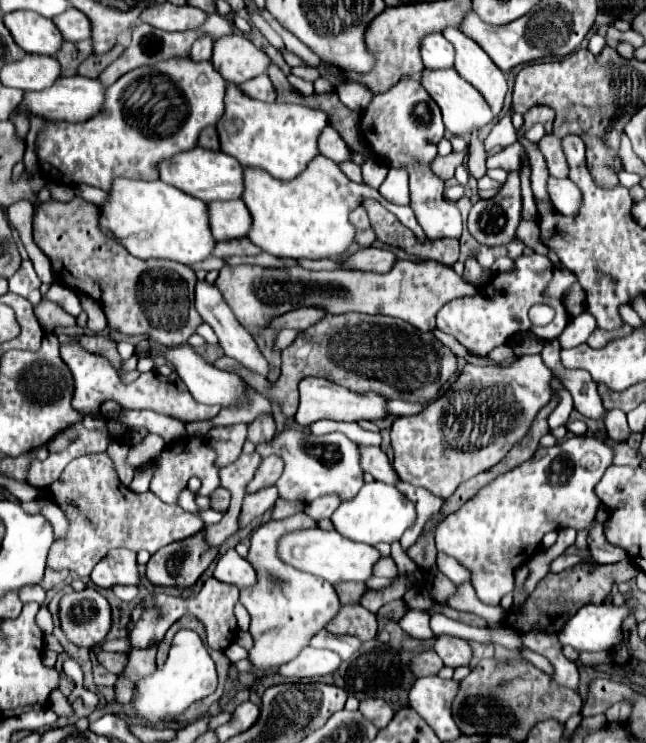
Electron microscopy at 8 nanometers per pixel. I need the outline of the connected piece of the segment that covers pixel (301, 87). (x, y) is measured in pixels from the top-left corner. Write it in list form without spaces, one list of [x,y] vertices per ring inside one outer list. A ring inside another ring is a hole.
[[[289,74],[287,76],[287,80],[291,82],[291,86],[297,90],[297,92],[301,92],[301,94],[313,94],[313,84],[311,82],[305,82],[305,80],[301,80],[301,78],[297,78],[297,76],[293,76],[293,74]]]

